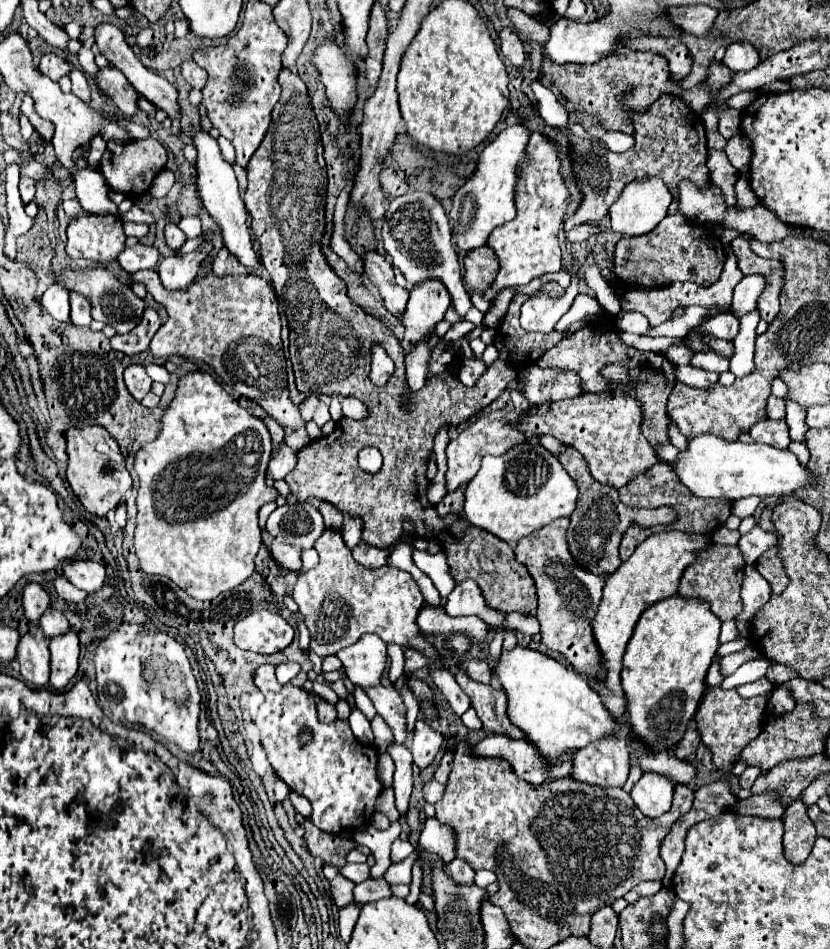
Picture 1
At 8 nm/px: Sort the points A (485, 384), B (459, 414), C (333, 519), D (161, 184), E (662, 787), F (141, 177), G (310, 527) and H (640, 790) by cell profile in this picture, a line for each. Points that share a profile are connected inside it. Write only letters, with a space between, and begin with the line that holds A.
A B
C
D
E H
F
G

